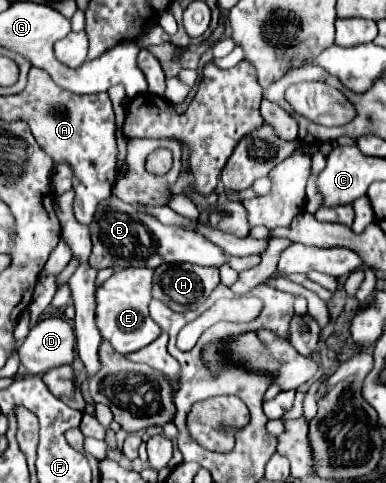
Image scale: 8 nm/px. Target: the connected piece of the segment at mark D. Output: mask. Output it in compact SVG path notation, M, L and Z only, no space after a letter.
M61 317L39 321L21 345L19 359L33 375L43 375L53 367L71 365L75 359L75 333L71 325Z

